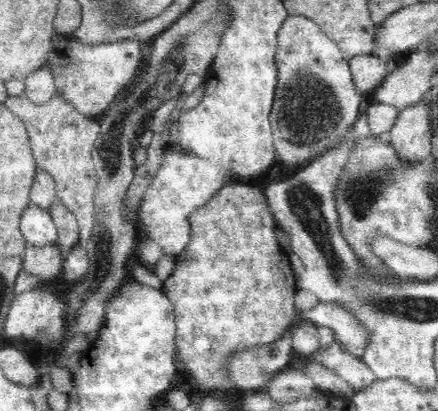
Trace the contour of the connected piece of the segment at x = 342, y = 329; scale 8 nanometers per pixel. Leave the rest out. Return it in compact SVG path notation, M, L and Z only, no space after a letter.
M319 303L309 312L300 312L298 320L333 329L336 342L356 358L362 359L365 348L369 346L370 332L366 332L357 317L349 313L349 309L345 309L343 304Z

